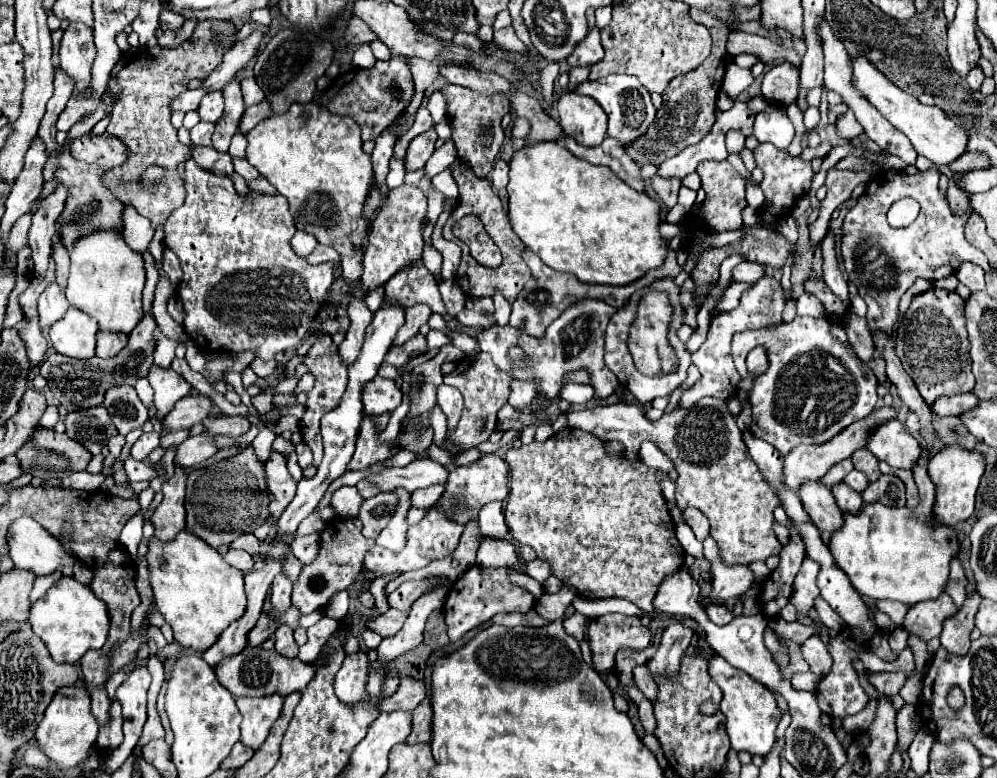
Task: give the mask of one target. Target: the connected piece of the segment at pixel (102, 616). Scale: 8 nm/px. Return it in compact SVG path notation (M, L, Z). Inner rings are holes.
M61 576L43 598L31 604L29 624L33 626L33 632L47 644L53 660L75 664L87 650L101 648L105 644L109 614L105 602L99 600L89 586L79 584L71 576Z

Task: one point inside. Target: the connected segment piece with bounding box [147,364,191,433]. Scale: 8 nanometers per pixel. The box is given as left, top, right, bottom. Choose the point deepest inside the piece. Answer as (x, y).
(169, 387)

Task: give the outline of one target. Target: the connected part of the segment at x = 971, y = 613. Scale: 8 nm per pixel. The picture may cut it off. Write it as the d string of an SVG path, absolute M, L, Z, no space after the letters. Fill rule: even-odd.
M971 590L967 600L963 602L963 606L943 622L943 632L941 632L941 646L943 648L947 648L953 654L967 652L967 648L971 644L969 634L973 630L973 618L977 614L979 602L981 602L979 592Z

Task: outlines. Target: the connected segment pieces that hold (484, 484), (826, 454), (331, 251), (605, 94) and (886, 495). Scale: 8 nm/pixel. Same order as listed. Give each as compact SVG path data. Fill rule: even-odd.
M483 454L477 462L459 466L449 474L449 484L445 486L445 492L437 504L445 508L453 520L461 520L461 524L467 524L477 518L481 506L493 500L505 500L509 496L509 466L499 454Z
M883 406L881 410L873 410L865 420L859 420L857 424L851 424L849 428L845 428L845 432L841 432L841 436L835 436L833 440L829 440L825 444L819 444L819 446L797 446L797 448L793 448L793 452L787 454L787 484L789 484L789 488L793 488L793 492L797 492L799 486L801 486L801 482L823 478L833 464L841 462L843 458L849 458L855 450L863 448L869 432L877 424L883 424L883 422L887 422L891 418L895 418L893 408Z
M319 244L309 256L305 256L305 260L309 262L309 264L321 264L321 262L329 262L329 260L337 260L337 250L335 248L331 248L331 246L323 246L323 244Z
M609 74L599 80L585 80L575 88L575 92L581 96L595 98L601 104L601 108L609 116L607 136L619 140L621 144L629 144L631 140L641 136L655 118L655 106L651 102L649 90L635 76L629 76L629 74Z
M883 474L879 480L871 482L861 496L865 502L881 502L885 506L905 506L905 484L893 474Z

